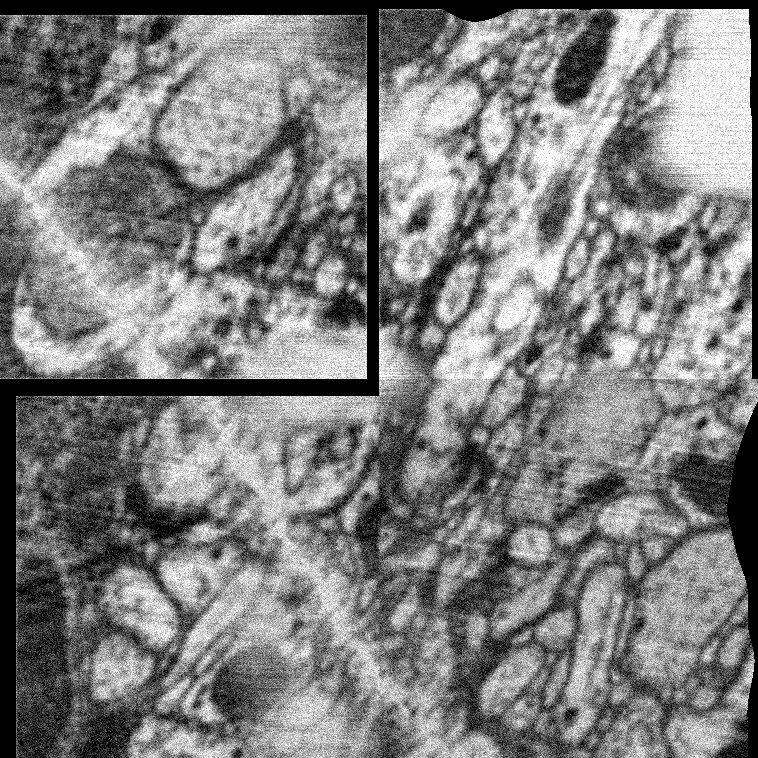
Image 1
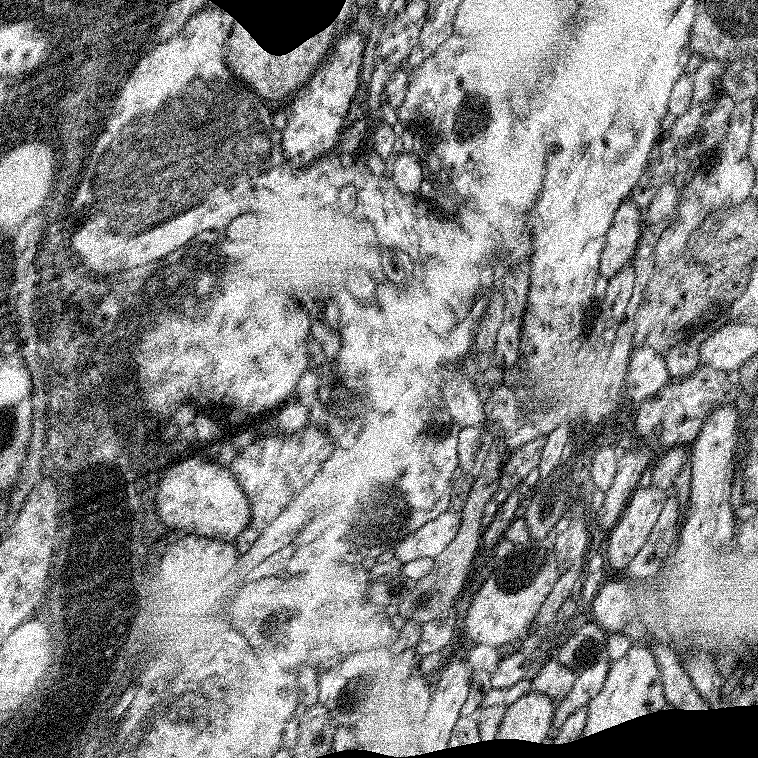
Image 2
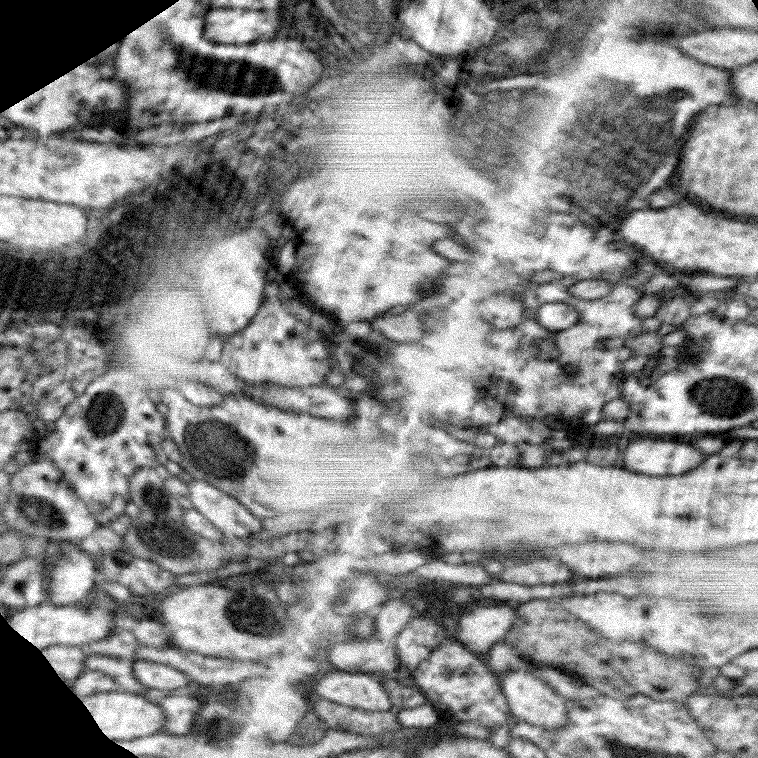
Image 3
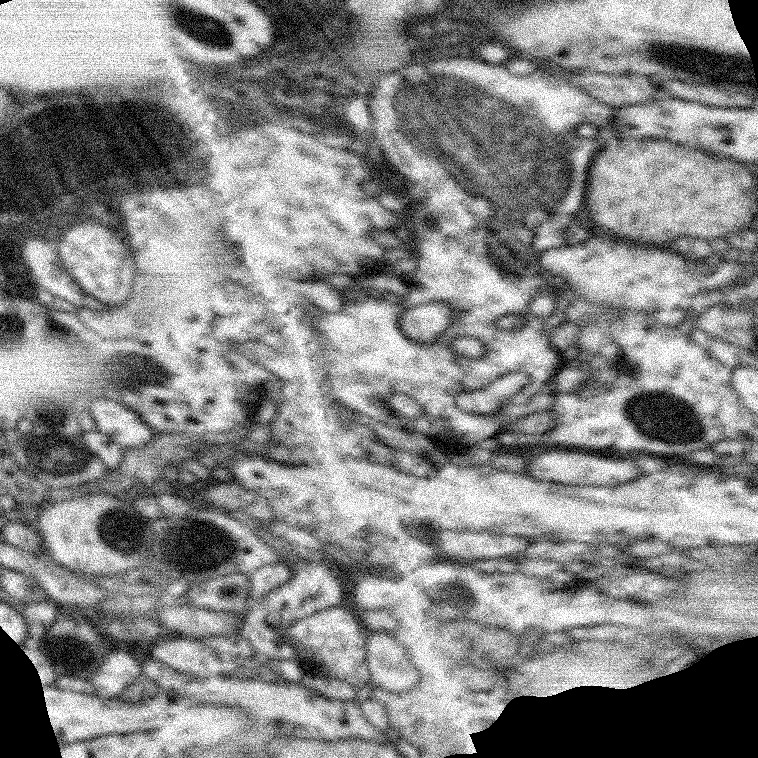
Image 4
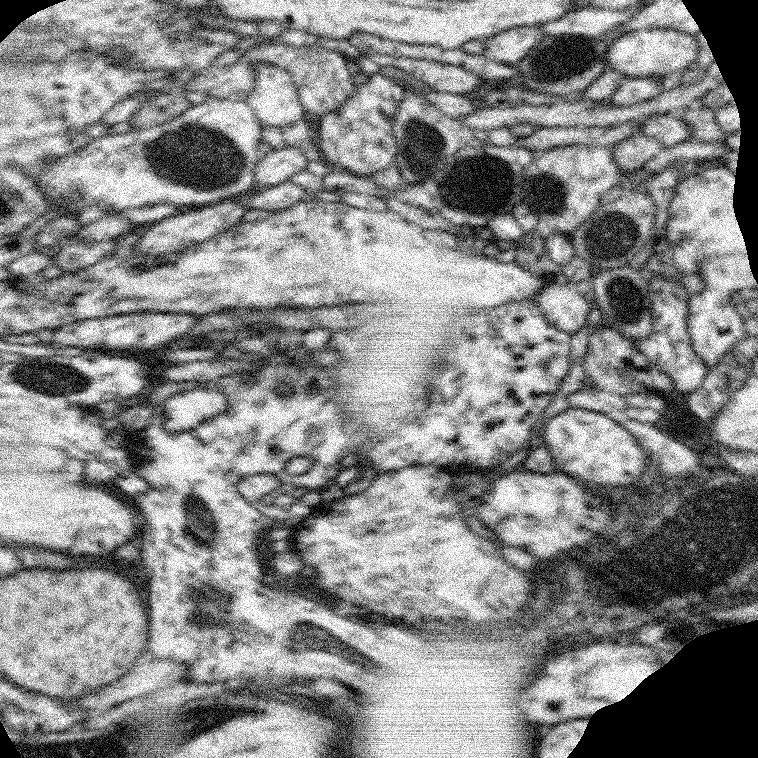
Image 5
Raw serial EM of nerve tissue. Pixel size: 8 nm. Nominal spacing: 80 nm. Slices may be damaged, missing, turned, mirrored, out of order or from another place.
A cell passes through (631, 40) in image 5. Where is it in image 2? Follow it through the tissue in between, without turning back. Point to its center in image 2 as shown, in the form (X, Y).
(527, 723)

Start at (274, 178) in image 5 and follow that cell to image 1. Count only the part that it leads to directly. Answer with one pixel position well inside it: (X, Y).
(529, 544)

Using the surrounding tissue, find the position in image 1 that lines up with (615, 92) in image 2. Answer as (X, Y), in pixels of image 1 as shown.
(544, 224)

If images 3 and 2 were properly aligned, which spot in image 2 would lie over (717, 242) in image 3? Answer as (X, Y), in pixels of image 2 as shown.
(331, 79)

